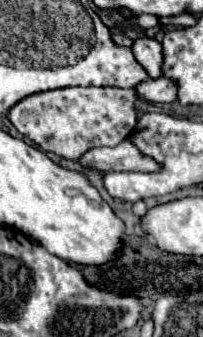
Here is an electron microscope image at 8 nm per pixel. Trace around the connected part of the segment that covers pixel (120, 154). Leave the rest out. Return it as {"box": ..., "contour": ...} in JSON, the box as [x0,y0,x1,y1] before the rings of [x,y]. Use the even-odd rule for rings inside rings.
{"box":[78,141,158,175],"contour":[[[122,141],[116,147],[98,147],[86,151],[78,159],[80,167],[96,169],[106,175],[112,171],[158,171],[158,163],[150,157],[144,157],[130,141]]]}

